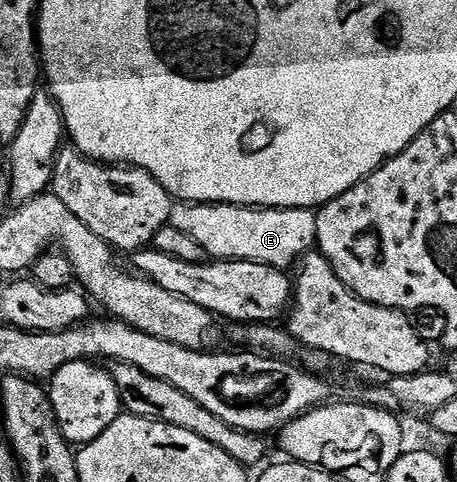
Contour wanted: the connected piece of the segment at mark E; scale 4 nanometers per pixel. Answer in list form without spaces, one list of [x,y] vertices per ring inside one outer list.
[[[205,203],[175,204],[169,225],[184,235],[192,235],[200,247],[204,247],[207,258],[219,261],[251,261],[275,267],[287,267],[299,260],[302,254],[315,248],[317,212],[313,209],[264,209],[245,205],[207,205]]]

